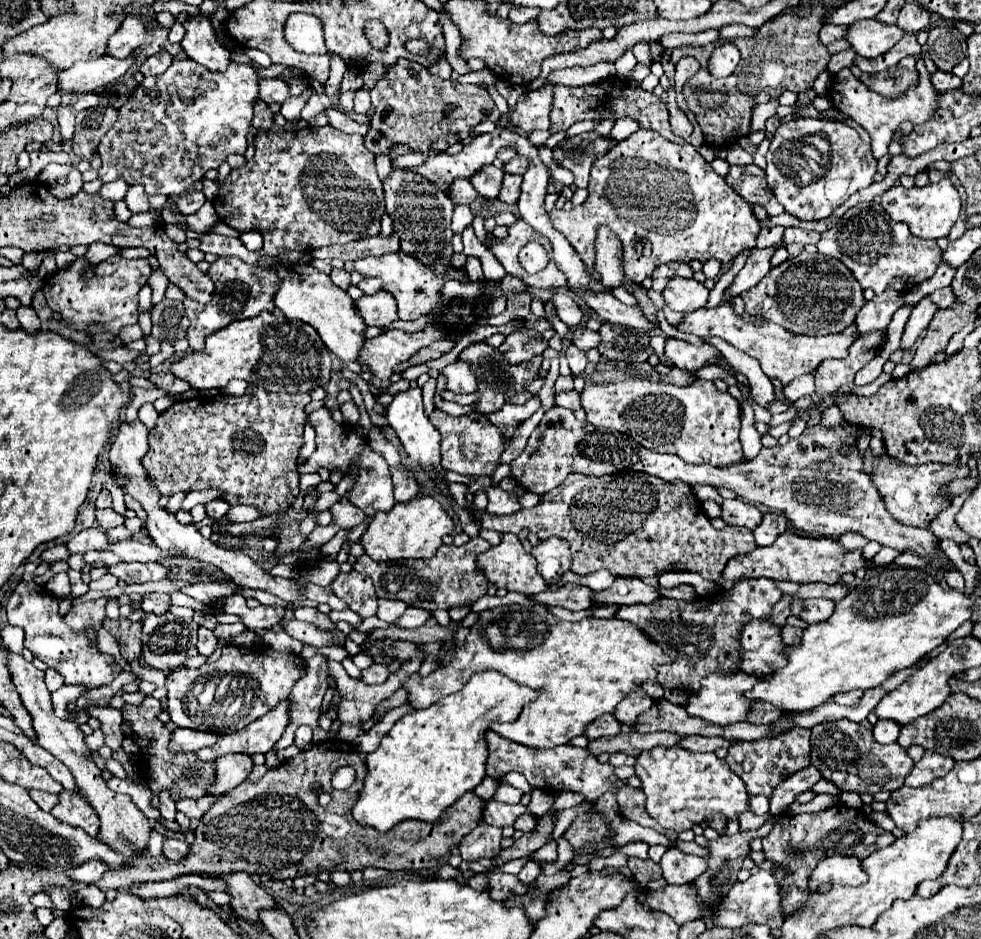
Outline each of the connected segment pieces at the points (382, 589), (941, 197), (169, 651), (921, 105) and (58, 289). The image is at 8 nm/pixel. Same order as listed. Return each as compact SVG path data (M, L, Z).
M475 536L465 546L441 546L437 554L429 560L391 560L375 562L367 554L359 556L353 568L361 574L373 578L379 598L385 600L403 600L409 606L425 610L451 610L455 606L471 606L475 600L487 594L487 580L477 570L477 554L489 550L489 542Z
M945 176L937 184L927 184L923 188L903 188L901 184L889 188L881 196L881 206L895 222L905 222L909 230L919 238L943 238L949 234L953 224L961 214L961 196L953 182Z
M145 612L143 614L143 660L147 666L157 668L165 674L173 672L175 668L183 666L183 662L191 656L197 656L197 622L195 620L185 620L179 616L173 616L171 612L165 614L153 614Z
M917 60L915 66L919 72L919 77L921 77L921 84L911 88L903 98L897 98L897 100L889 100L889 98L879 96L877 92L865 88L865 84L861 80L857 80L849 68L843 68L843 70L839 70L833 76L833 84L831 84L831 90L829 90L831 104L839 112L843 112L849 118L853 118L857 124L861 124L869 132L869 136L871 136L871 150L873 150L875 158L887 156L889 144L893 142L895 132L899 132L903 122L911 122L913 126L917 126L917 124L923 124L923 122L931 120L937 114L937 110L939 110L939 104L937 104L939 92L931 84L931 76L929 76L928 70L922 60Z
M77 256L67 268L57 270L51 278L47 278L43 286L43 294L47 298L47 304L51 310L57 310L63 320L83 328L91 322L103 324L105 332L117 334L123 326L137 324L139 316L139 304L137 294L141 286L151 276L151 266L147 258L139 260L125 260L123 256L111 256L95 266L97 276L91 280L83 280L81 272L83 268L91 268L91 262L85 256Z

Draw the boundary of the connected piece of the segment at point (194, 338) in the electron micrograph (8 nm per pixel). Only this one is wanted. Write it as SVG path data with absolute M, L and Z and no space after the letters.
M219 256L211 264L207 274L215 282L213 300L209 304L199 304L197 300L189 300L189 296L185 296L185 300L183 300L185 312L191 320L191 326L187 330L187 340L189 340L191 350L205 348L205 338L209 334L225 328L227 324L231 324L235 320L253 318L257 314L261 314L263 310L273 312L273 308L275 308L273 292L277 292L277 284L281 284L281 280L277 280L277 276L273 276L273 272L269 272L267 268L249 266L249 264L241 262L239 258L231 258L231 256Z

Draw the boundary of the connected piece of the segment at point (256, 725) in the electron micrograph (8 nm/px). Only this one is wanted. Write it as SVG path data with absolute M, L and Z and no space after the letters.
M283 700L281 704L277 704L277 708L273 708L273 712L267 712L265 716L261 716L261 720L251 722L241 732L221 736L215 746L199 750L197 756L201 760L215 760L227 752L245 752L245 754L263 752L265 754L273 748L273 744L277 744L277 740L289 726L289 712L291 712L291 702Z

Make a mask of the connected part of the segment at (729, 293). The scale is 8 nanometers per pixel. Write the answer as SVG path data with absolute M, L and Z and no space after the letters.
M753 248L747 264L741 268L741 272L737 274L737 278L723 292L723 300L735 298L735 296L751 290L769 272L769 268L771 268L769 260L771 260L773 252L775 252L775 248L765 248L765 250Z

